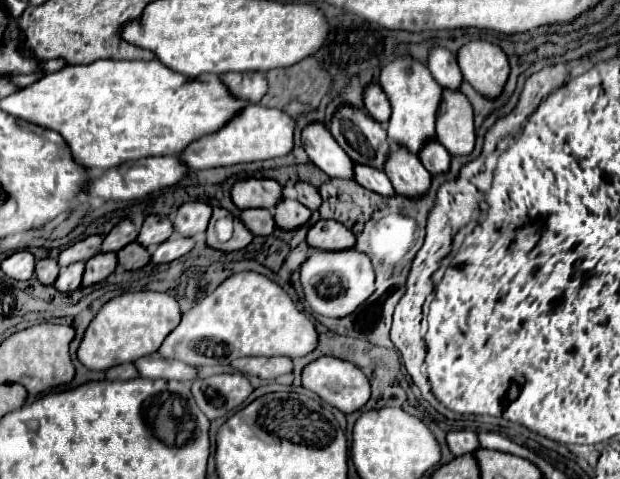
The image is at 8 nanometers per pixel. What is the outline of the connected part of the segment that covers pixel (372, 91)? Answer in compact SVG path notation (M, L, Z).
M369 85L365 89L365 111L371 119L375 119L381 125L385 125L389 121L389 115L391 115L389 99L379 85Z

